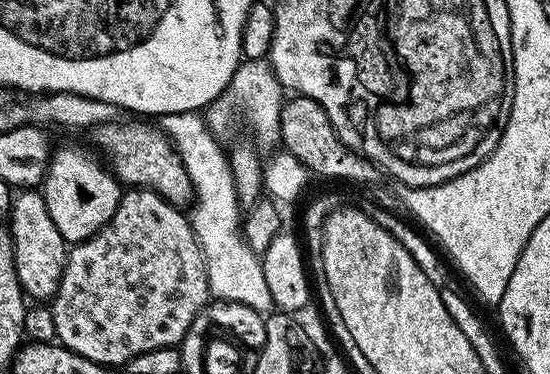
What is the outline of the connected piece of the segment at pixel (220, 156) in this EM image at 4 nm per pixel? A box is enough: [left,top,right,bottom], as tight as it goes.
[162,111,274,313]

